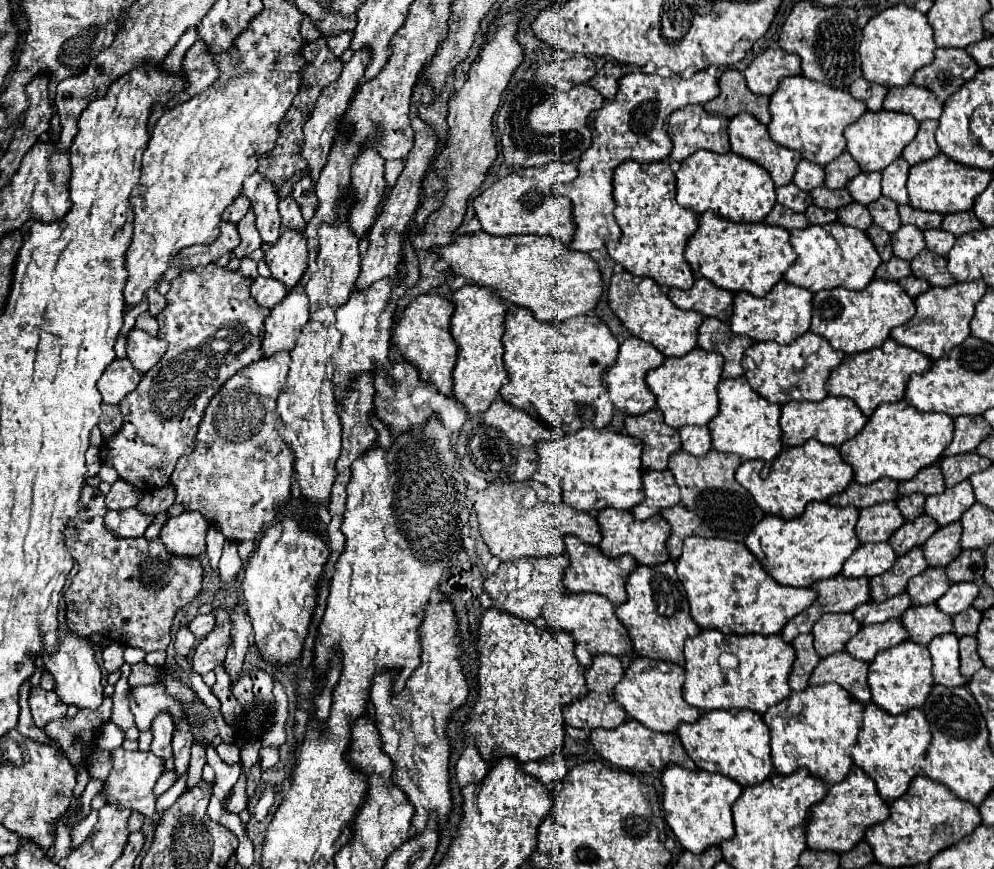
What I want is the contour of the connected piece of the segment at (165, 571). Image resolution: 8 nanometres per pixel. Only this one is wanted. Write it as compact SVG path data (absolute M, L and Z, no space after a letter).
M84 484L82 500L80 500L80 518L70 532L70 552L78 564L78 574L72 578L72 584L64 592L66 602L66 622L68 628L80 636L102 634L108 640L120 642L124 646L134 646L144 652L166 650L170 646L170 632L174 616L180 608L196 598L202 584L202 566L200 560L190 556L174 556L166 550L160 538L120 538L110 534L104 526L104 516L108 512L104 504L104 494L98 488Z

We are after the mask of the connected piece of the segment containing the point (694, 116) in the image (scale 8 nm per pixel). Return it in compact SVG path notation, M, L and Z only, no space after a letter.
M686 106L668 118L668 134L674 142L670 158L682 162L696 150L730 152L730 138L720 116L710 115L702 106Z

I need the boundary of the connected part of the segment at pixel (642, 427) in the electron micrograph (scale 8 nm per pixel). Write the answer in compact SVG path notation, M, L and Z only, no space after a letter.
M650 410L642 416L628 416L626 430L630 436L640 438L644 442L642 468L650 470L666 470L668 460L674 452L682 450L680 434L662 422L658 410Z

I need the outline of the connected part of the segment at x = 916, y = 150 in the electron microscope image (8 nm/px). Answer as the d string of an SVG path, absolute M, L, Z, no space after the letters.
M926 120L920 124L920 130L916 138L904 148L904 160L910 162L912 166L918 162L932 160L936 154L940 154L940 148L934 140L934 132L938 128L938 120Z

